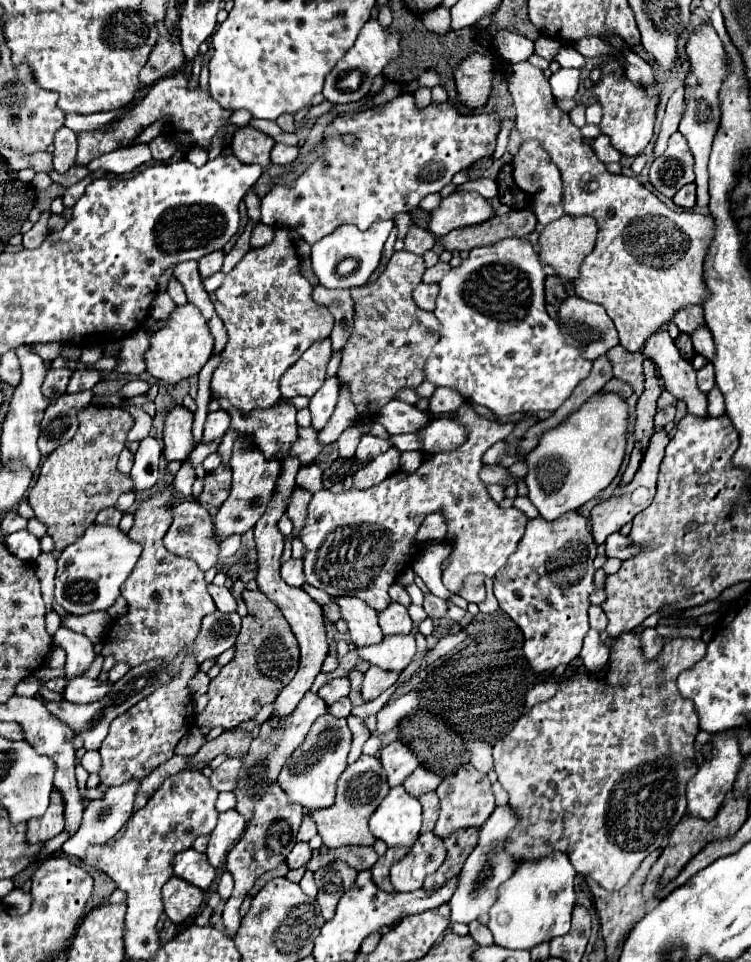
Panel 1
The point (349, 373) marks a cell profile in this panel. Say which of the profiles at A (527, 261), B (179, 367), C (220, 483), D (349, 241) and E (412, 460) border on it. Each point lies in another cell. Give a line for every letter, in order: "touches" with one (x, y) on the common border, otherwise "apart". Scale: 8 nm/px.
A: touches (434, 345)
B: apart
C: apart
D: touches (357, 285)
E: apart

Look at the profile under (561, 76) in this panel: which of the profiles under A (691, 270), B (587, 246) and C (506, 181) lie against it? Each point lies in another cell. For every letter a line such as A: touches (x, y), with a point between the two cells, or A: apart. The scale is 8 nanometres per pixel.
A: touches (551, 90)
B: apart
C: apart

